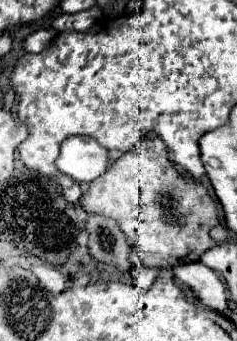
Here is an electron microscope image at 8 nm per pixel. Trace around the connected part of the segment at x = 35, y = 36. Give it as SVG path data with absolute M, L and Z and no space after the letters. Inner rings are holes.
M41 28L25 39L25 51L27 53L41 53L43 49L47 49L53 43L55 37L57 37L57 31L54 28Z

